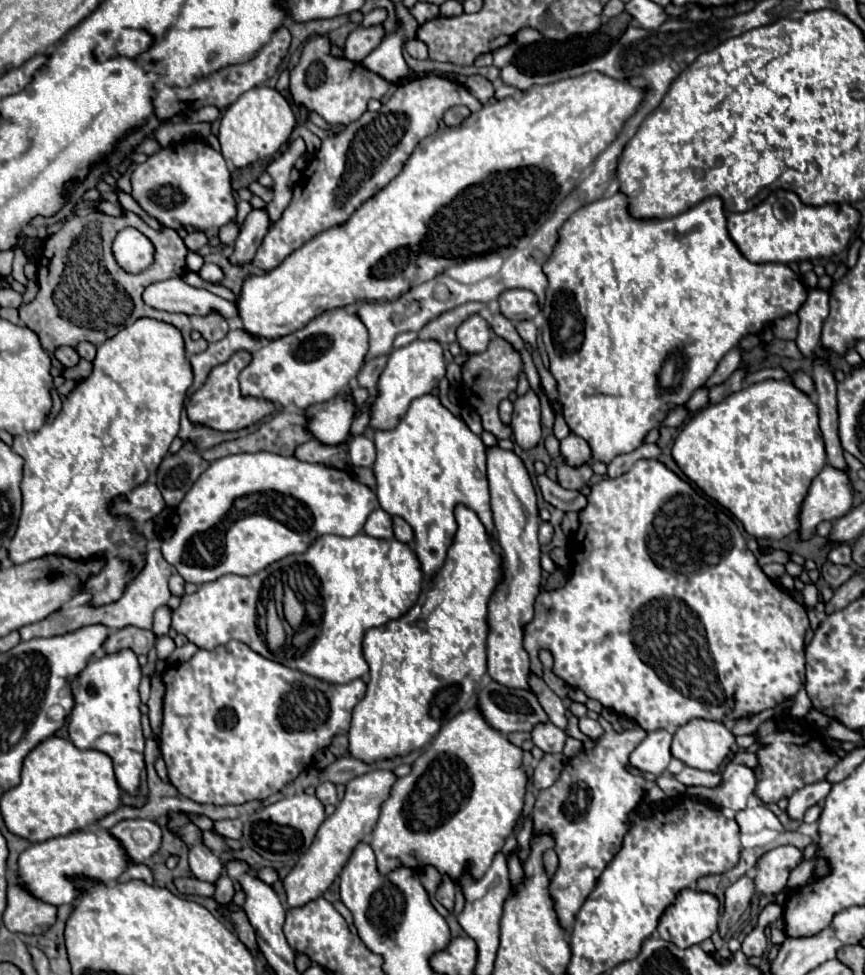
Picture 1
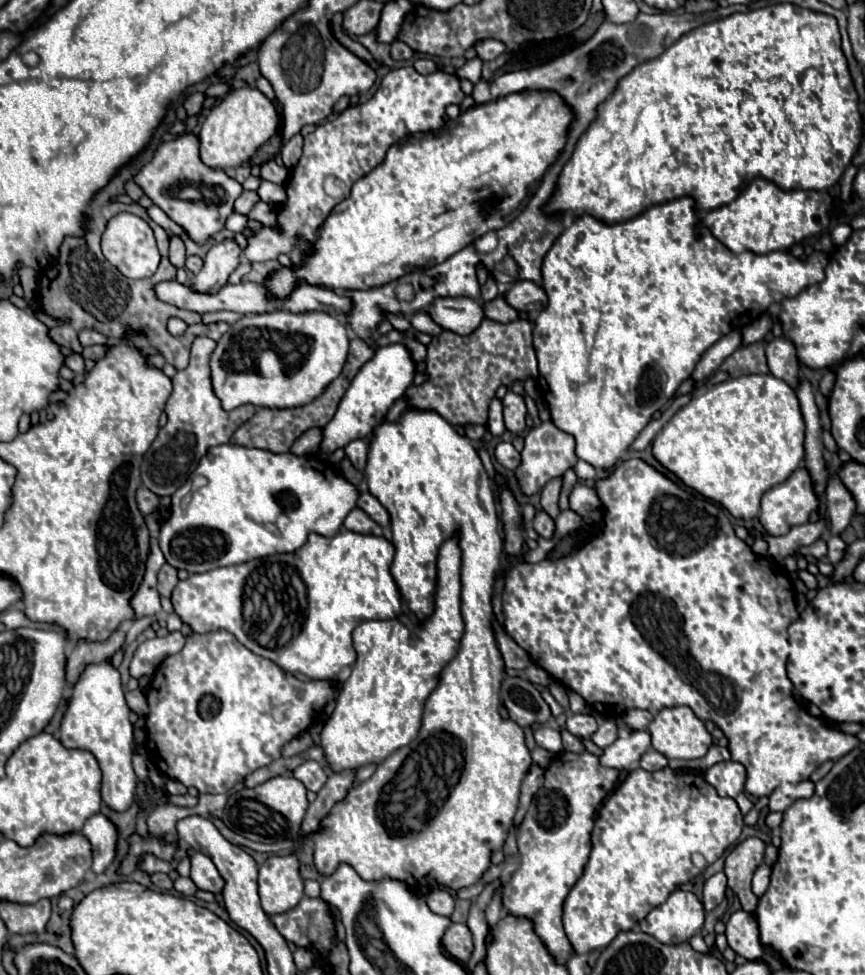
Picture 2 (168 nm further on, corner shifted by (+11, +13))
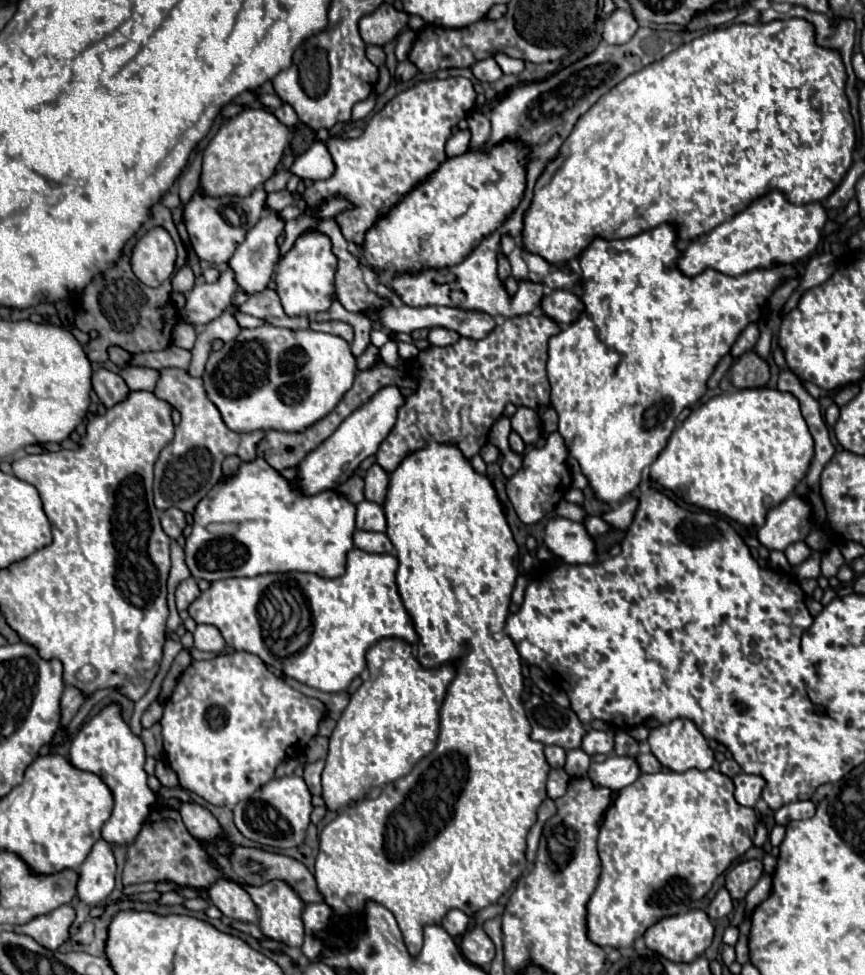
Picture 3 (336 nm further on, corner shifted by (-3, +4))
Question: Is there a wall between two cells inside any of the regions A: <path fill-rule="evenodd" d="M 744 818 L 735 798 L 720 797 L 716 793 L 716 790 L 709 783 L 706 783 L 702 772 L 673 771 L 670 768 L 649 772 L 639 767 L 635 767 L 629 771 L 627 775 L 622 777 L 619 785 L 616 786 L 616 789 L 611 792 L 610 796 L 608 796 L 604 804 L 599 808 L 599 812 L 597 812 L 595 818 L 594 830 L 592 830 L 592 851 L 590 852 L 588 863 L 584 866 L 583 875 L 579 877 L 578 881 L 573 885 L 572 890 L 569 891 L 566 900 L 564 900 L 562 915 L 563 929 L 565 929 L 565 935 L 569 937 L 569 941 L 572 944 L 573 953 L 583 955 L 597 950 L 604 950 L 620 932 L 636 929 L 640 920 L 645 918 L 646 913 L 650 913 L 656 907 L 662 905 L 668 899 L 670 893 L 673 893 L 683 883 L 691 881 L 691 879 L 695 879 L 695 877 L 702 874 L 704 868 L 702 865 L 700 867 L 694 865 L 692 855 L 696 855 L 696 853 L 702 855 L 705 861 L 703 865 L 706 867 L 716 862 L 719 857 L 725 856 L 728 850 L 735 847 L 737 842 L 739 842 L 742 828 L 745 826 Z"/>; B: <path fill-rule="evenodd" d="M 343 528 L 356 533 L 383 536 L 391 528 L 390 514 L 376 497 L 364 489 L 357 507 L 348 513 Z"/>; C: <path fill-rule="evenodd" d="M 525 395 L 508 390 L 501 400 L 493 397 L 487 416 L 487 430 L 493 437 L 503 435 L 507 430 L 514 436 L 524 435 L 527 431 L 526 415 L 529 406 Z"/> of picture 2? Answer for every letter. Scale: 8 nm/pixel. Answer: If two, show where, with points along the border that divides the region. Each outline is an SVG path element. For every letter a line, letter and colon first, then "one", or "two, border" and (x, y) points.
A: one
B: two, border (357, 507), (359, 506), (385, 531)
C: two, border (501, 400), (502, 420), (506, 429)

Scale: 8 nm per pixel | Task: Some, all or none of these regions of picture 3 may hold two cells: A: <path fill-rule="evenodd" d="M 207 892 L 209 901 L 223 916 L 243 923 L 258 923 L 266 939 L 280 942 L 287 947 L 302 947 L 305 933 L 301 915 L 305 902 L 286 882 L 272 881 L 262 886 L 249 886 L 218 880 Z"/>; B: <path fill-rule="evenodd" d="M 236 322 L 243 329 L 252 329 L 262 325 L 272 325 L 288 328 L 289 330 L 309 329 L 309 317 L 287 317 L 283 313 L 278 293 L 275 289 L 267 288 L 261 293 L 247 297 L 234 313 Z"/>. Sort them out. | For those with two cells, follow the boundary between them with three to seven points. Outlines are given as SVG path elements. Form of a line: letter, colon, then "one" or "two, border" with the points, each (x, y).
A: two, border (243, 885), (243, 889), (257, 908), (258, 923)
B: two, border (238, 310), (250, 313), (256, 317), (262, 317), (269, 324)

